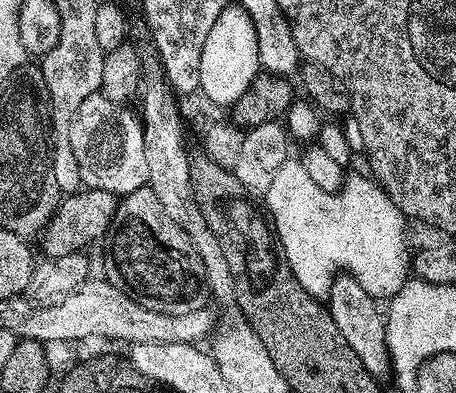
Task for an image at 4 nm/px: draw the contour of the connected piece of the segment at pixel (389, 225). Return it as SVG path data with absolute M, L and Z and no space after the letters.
M301 163L292 164L276 170L264 193L264 200L277 247L295 282L308 295L326 298L332 291L332 274L341 270L350 275L375 301L385 301L395 296L408 280L408 256L402 253L402 212L394 205L395 201L373 179L364 180L360 176L354 176L351 180L349 177L337 195L325 192L312 182Z

